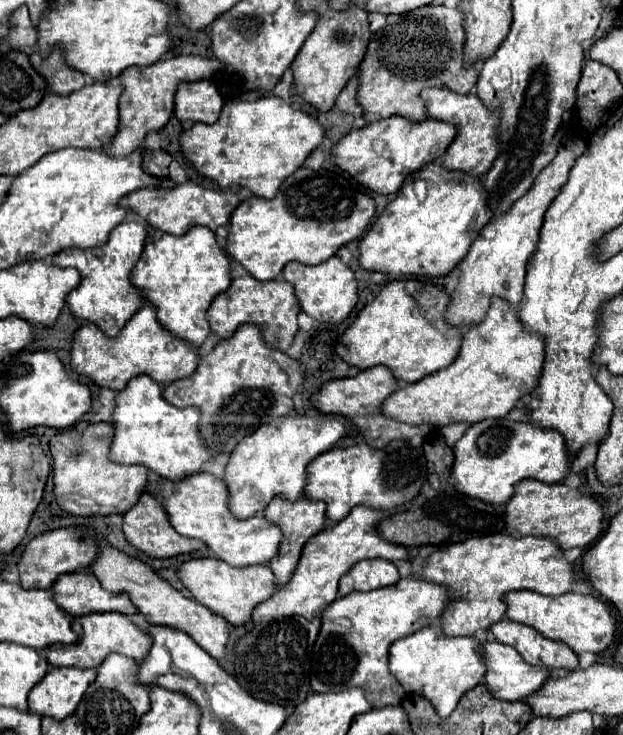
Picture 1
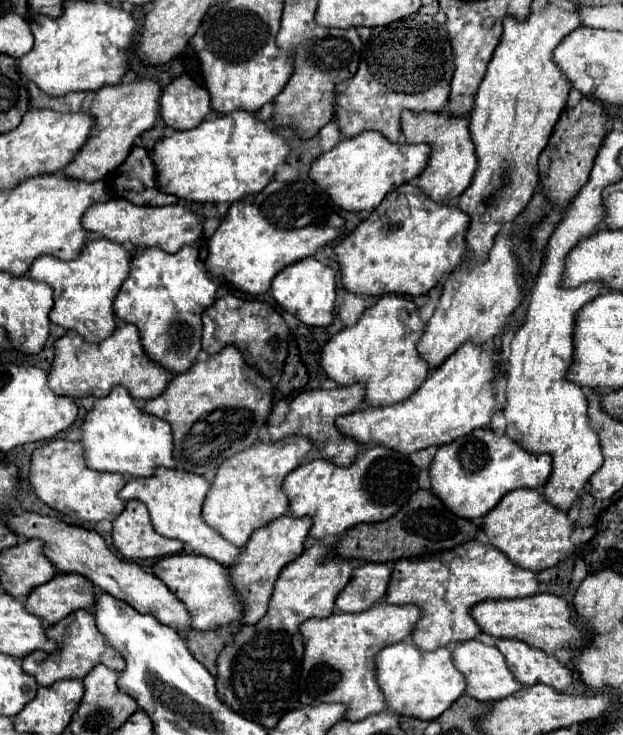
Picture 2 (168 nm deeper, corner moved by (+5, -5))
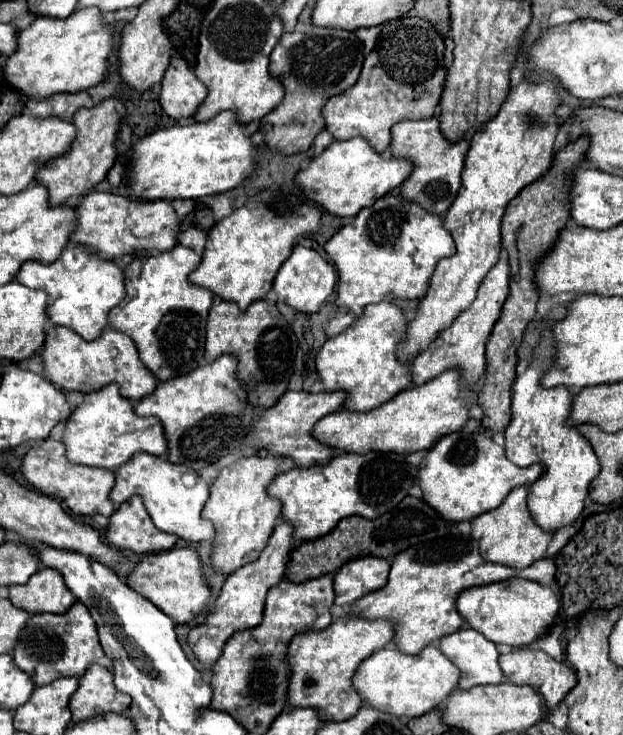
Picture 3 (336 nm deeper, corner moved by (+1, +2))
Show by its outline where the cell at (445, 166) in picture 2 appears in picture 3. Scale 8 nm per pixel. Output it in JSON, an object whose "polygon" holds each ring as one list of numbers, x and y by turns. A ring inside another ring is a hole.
{"polygon":[[437,117,421,119,421,121,401,121,391,129,391,155,399,159,407,159,413,165,411,175,403,181,399,195,405,201,417,203,427,213,445,215,451,203,457,197,457,191,461,187,461,171,465,163,465,155,469,151,469,141,463,139,459,143,449,143,441,131]]}

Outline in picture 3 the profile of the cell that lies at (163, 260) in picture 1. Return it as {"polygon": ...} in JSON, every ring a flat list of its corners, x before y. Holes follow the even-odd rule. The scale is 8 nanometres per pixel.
{"polygon":[[175,247,151,257,135,257,125,269,125,299,109,311,109,327,127,333,137,345,145,367,159,379,169,381,205,363,205,321,213,295,189,283,189,273,201,263,201,255,189,247]]}

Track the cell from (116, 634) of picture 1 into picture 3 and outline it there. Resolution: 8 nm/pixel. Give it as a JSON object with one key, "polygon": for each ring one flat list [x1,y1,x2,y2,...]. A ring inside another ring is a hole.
{"polygon":[[75,601,69,607,69,611,61,615,51,615,51,613,33,615,31,621,27,621,27,625,23,627,11,655,13,655,13,661,25,673,31,675,37,687,49,685,51,681,59,677,81,677,85,669,93,663,111,669,109,657,105,657,99,645,93,617,89,615,89,609,81,601]]}

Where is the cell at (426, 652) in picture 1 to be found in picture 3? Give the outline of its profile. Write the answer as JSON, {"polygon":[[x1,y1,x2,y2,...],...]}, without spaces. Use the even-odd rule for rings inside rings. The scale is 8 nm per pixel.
{"polygon":[[427,645,417,655,403,655,397,649,381,649,367,657,353,675,355,691,363,701,379,711,391,713,393,717,421,717,431,709,439,707,451,691,457,687,459,669,439,653,435,645]]}

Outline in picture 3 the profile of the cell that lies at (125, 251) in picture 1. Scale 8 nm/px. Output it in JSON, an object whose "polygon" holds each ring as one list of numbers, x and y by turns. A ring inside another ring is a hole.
{"polygon":[[69,243,57,261,43,265,37,261,27,261,21,265,17,277,21,285,29,289,43,289,47,293,47,317,55,325,65,325,81,335,85,341,99,337,107,327,109,311,125,299,123,271,115,261,103,261,95,255,89,255,83,247]]}

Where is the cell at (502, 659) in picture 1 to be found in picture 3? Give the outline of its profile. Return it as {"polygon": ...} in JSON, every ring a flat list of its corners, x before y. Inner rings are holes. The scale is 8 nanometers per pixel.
{"polygon":[[471,627,459,629,439,639,437,647,461,671,461,689,489,683,497,685,503,681,503,671,497,663,497,647,479,631]]}

